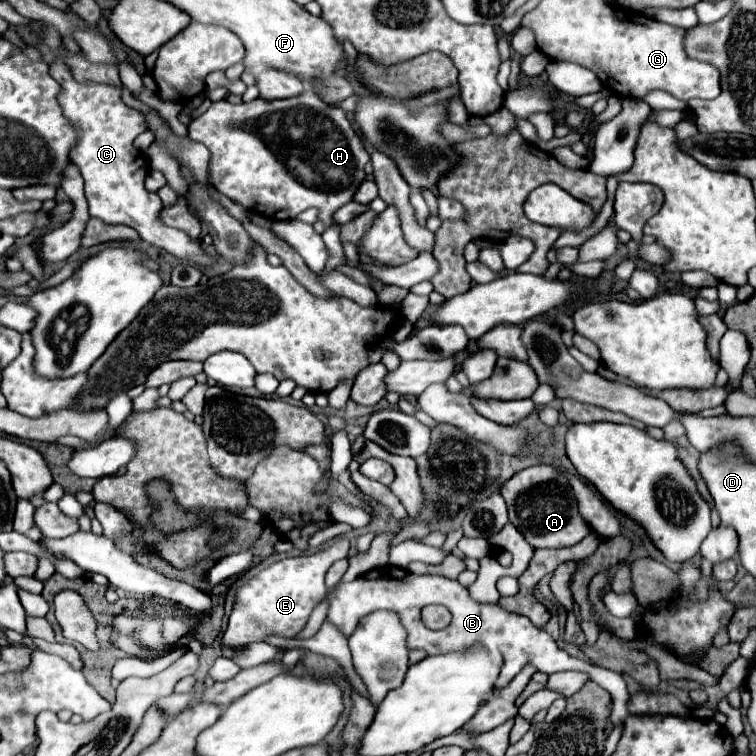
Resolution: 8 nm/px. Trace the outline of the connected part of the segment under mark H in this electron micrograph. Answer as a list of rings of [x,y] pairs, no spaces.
[[[312,89],[300,97],[266,101],[254,99],[250,103],[230,103],[226,99],[216,101],[188,125],[188,137],[202,143],[210,151],[210,183],[228,199],[244,205],[252,213],[260,213],[266,219],[292,219],[304,209],[318,209],[318,219],[324,227],[334,227],[334,213],[354,199],[360,183],[364,181],[364,167],[370,161],[368,149],[362,137],[354,131],[346,113],[338,107],[324,103]]]

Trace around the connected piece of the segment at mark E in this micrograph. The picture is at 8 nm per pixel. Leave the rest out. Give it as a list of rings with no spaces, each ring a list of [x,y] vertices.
[[[340,539],[326,549],[318,549],[310,555],[286,557],[266,567],[260,575],[256,575],[238,589],[234,611],[230,615],[226,633],[222,635],[222,643],[240,649],[252,641],[262,641],[266,635],[280,635],[292,639],[306,625],[316,603],[328,593],[324,585],[324,573],[334,561],[346,559],[348,549],[350,541]]]

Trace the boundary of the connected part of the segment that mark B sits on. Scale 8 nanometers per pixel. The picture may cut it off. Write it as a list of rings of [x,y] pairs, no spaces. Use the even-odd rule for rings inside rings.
[[[386,565],[386,567],[372,569],[350,583],[340,583],[334,591],[326,595],[326,599],[328,599],[326,621],[338,627],[338,631],[344,637],[350,637],[354,633],[354,629],[358,627],[358,621],[364,615],[370,615],[380,609],[396,611],[400,615],[400,623],[404,623],[404,629],[408,631],[408,649],[422,649],[426,651],[426,655],[446,655],[446,653],[466,651],[468,647],[486,645],[490,641],[500,653],[506,655],[506,669],[500,671],[494,683],[494,689],[506,687],[510,679],[514,679],[514,675],[518,675],[522,667],[528,663],[532,663],[536,671],[546,673],[546,675],[556,673],[556,671],[582,671],[612,695],[610,719],[614,725],[622,723],[630,715],[628,711],[630,693],[626,689],[622,675],[604,667],[596,667],[590,661],[580,661],[576,657],[570,657],[566,651],[558,649],[554,639],[544,629],[534,627],[528,617],[510,613],[496,603],[484,605],[484,603],[474,601],[468,595],[466,587],[462,587],[458,581],[450,581],[440,575],[412,575],[406,569]],[[424,605],[444,605],[452,613],[450,625],[442,631],[430,631],[428,627],[424,627],[424,623],[420,621],[420,609]]]

